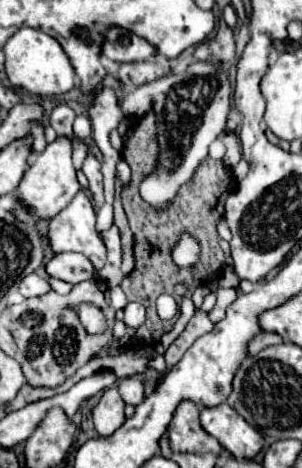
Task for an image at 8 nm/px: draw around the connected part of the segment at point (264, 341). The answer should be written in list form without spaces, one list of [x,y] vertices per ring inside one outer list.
[[[259,331],[249,343],[247,343],[247,351],[249,355],[257,355],[259,351],[271,347],[271,345],[277,345],[277,343],[283,343],[281,337],[277,337],[275,333],[265,333],[265,331]]]

